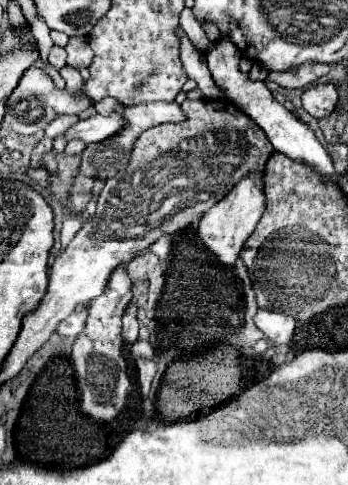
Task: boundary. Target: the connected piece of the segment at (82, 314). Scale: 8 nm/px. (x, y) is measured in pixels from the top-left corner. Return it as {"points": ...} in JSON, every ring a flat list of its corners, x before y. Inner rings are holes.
{"points":[[83,307,81,311,75,311,69,319,65,319,65,321,61,323,61,329,55,331,55,333,61,335,61,331,69,331,69,333,79,335,79,333,83,331,83,327,85,327,85,319,87,319,87,307]]}

